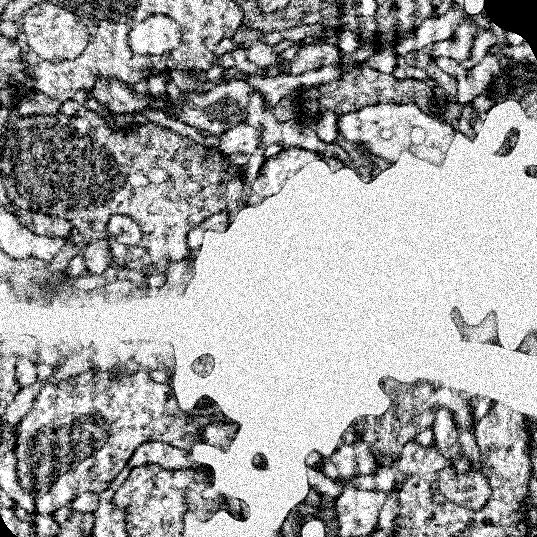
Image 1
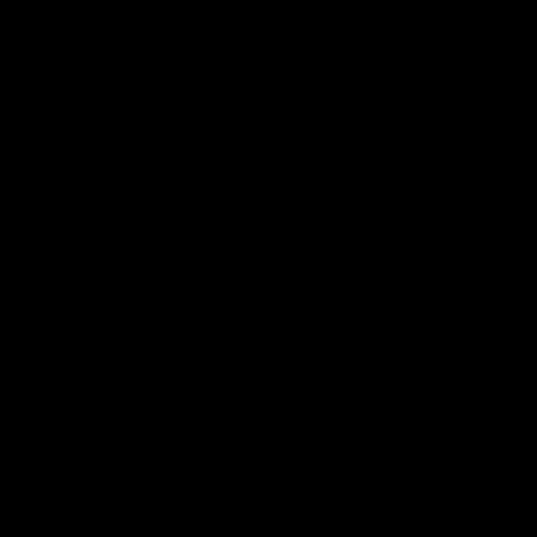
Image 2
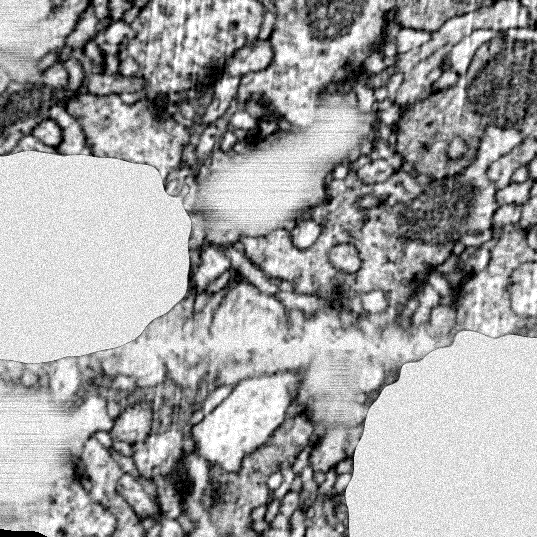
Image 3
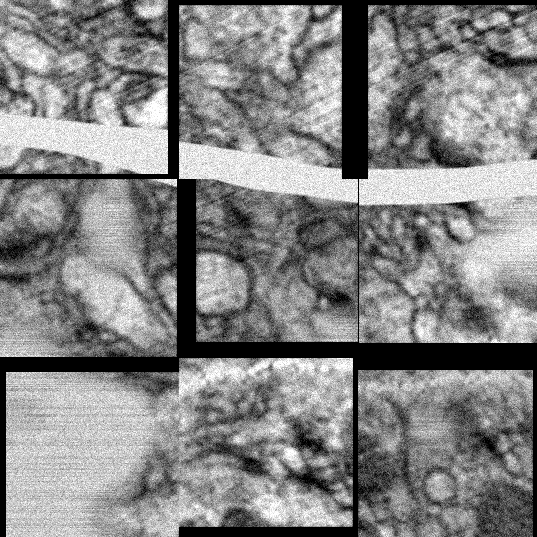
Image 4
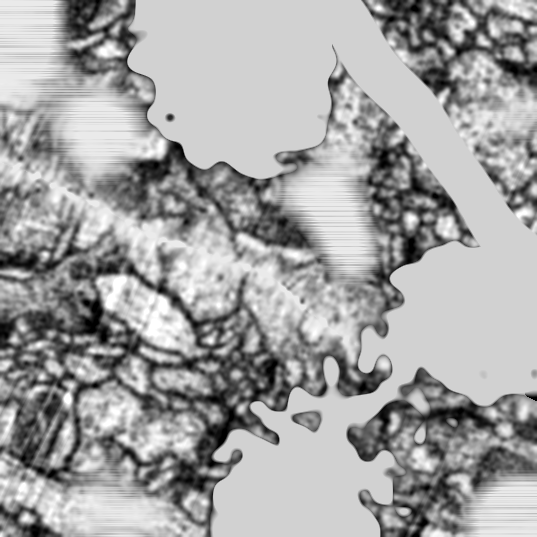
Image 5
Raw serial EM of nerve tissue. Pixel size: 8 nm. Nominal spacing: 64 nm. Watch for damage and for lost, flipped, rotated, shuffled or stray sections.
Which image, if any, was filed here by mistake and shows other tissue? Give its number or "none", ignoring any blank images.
none

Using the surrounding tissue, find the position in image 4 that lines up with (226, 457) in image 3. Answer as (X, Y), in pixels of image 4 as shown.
(55, 282)

